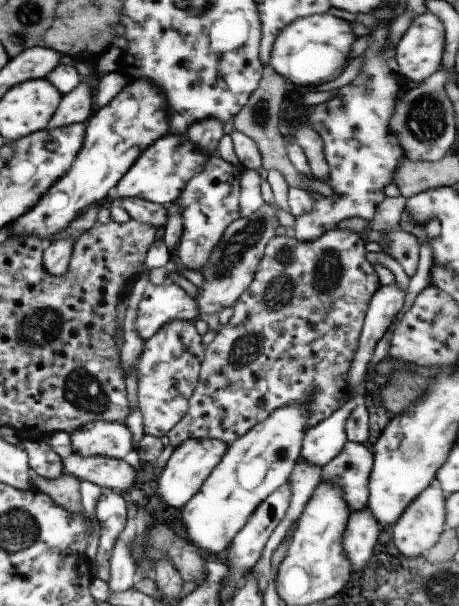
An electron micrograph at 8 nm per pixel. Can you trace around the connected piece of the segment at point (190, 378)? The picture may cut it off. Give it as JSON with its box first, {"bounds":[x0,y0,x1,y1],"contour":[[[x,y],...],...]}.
{"bounds":[137,321,205,438],"contour":[[[170,321],[148,339],[137,362],[138,408],[143,416],[143,433],[162,438],[186,415],[205,357],[201,336],[193,322]]]}

